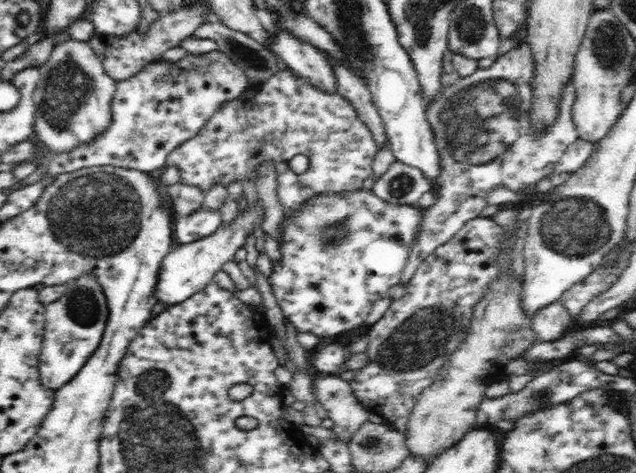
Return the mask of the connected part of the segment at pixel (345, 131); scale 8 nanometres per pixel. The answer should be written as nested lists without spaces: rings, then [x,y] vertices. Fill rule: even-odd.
[[[292,69],[279,70],[276,74],[273,74],[264,80],[259,85],[252,86],[246,89],[246,92],[242,93],[242,96],[237,100],[227,103],[222,110],[216,114],[216,116],[210,118],[204,128],[198,132],[194,138],[190,138],[185,143],[180,144],[178,148],[175,148],[170,152],[168,158],[166,158],[166,164],[164,168],[167,168],[170,165],[177,166],[180,171],[180,181],[188,185],[196,185],[202,189],[204,192],[208,192],[209,188],[214,183],[220,183],[220,185],[228,185],[232,181],[244,181],[246,179],[252,179],[253,181],[257,178],[256,167],[262,162],[272,162],[275,166],[277,172],[277,196],[280,203],[282,204],[284,219],[293,215],[310,197],[314,195],[327,195],[328,193],[343,193],[344,191],[357,191],[362,189],[362,182],[372,176],[372,166],[374,162],[374,157],[376,154],[377,148],[376,143],[374,143],[374,137],[372,137],[372,131],[366,127],[364,121],[360,119],[360,116],[355,112],[353,105],[340,93],[330,93],[328,91],[322,91],[318,87],[308,83],[308,79],[301,77],[296,74]],[[296,154],[305,154],[308,156],[309,166],[308,169],[302,174],[296,174],[294,171],[288,167],[288,161]]]

